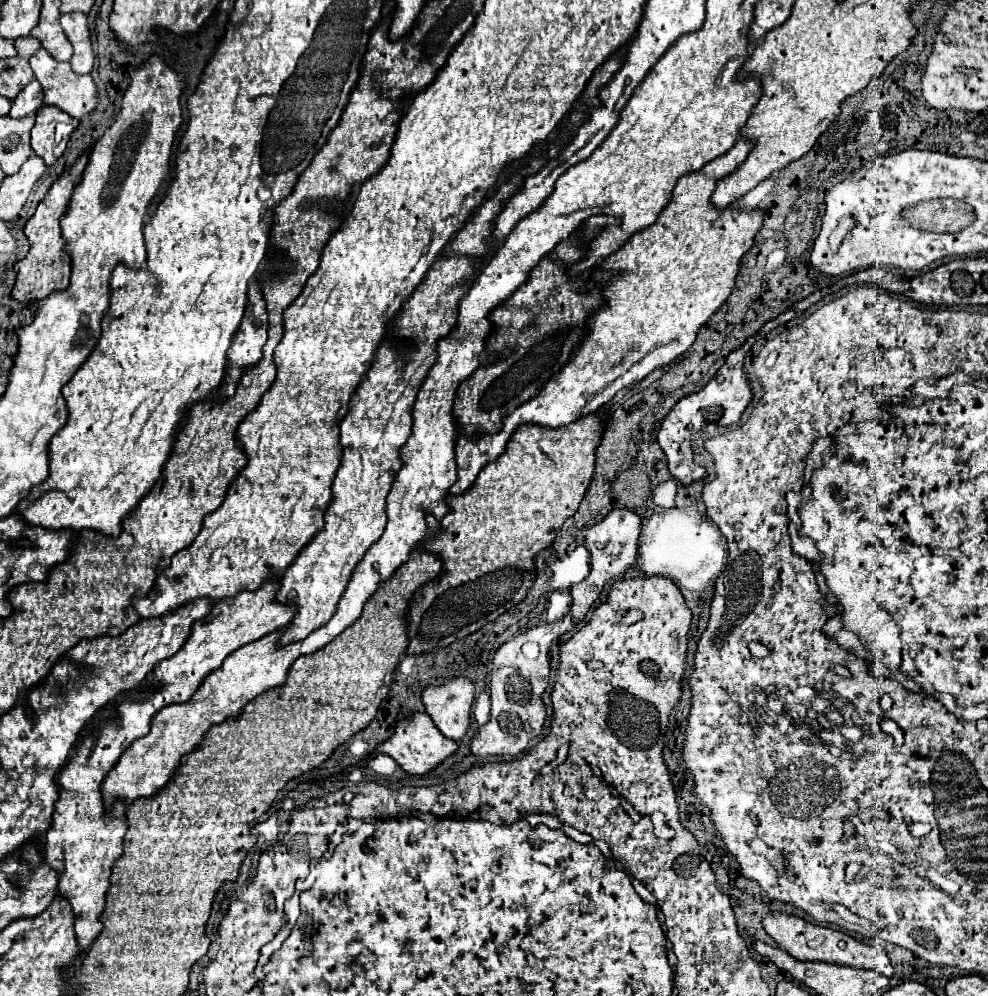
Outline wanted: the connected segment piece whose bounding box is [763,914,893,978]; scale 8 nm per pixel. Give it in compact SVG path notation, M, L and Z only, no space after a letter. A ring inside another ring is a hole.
M779 914L779 916L767 916L763 920L765 932L777 942L781 950L785 950L789 956L801 962L829 962L829 964L841 964L841 966L851 966L851 968L865 968L865 970L875 970L881 976L891 978L893 976L893 966L883 950L883 946L867 946L839 930L831 930L825 926L813 926L805 922L803 918L789 916L789 914Z

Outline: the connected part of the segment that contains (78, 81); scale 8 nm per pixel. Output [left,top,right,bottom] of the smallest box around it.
[31,48,97,118]

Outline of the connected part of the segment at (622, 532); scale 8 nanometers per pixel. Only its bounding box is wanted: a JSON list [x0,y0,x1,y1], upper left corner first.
[567,508,641,626]

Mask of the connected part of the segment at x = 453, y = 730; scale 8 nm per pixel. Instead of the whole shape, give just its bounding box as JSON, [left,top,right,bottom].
[423,676,475,742]

